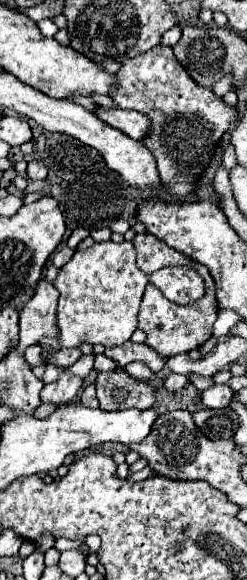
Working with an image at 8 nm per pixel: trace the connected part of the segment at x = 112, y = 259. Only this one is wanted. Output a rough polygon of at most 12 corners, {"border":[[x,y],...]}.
{"border":[[132,242],[76,250],[54,286],[60,338],[120,346],[148,276]]}

